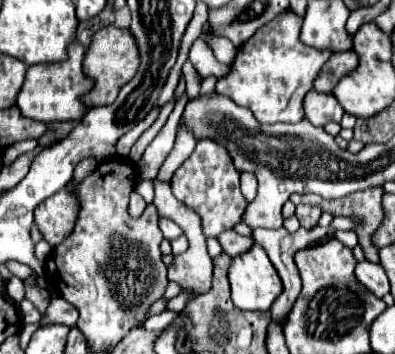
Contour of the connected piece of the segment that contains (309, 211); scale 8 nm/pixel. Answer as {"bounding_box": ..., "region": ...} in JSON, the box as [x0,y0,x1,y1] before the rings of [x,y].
{"bounding_box":[295,204,321,228],"region":[[[299,204],[295,210],[295,216],[299,218],[303,228],[313,228],[321,216],[321,210],[315,206],[309,206],[309,204]]]}

